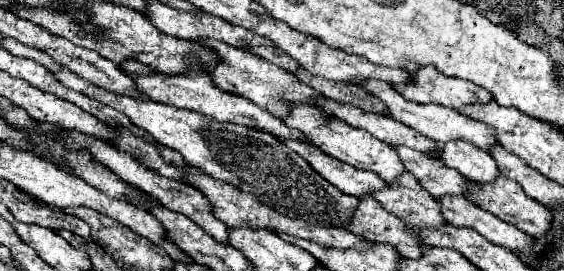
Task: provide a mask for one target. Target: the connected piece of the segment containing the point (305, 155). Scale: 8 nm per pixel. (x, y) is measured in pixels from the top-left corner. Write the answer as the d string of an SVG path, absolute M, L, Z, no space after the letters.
M280 139L280 141L284 141L284 145L288 149L302 155L302 159L312 163L312 169L318 175L322 175L328 183L334 183L346 195L362 197L362 195L370 195L370 191L382 189L386 185L384 179L380 179L378 175L372 175L370 171L360 171L348 163L340 163L338 159L332 159L330 155L316 151L316 147L312 147L310 143L288 141L288 139Z

